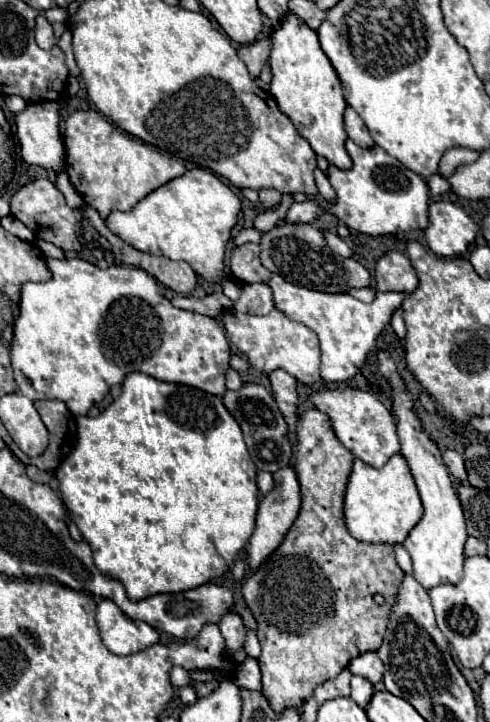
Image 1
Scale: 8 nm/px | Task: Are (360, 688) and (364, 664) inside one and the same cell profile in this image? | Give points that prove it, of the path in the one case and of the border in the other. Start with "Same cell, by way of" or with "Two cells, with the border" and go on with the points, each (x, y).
Two cells, with the border (352, 675), (360, 675), (361, 677), (367, 679), (367, 681), (370, 681), (375, 687), (377, 687)

